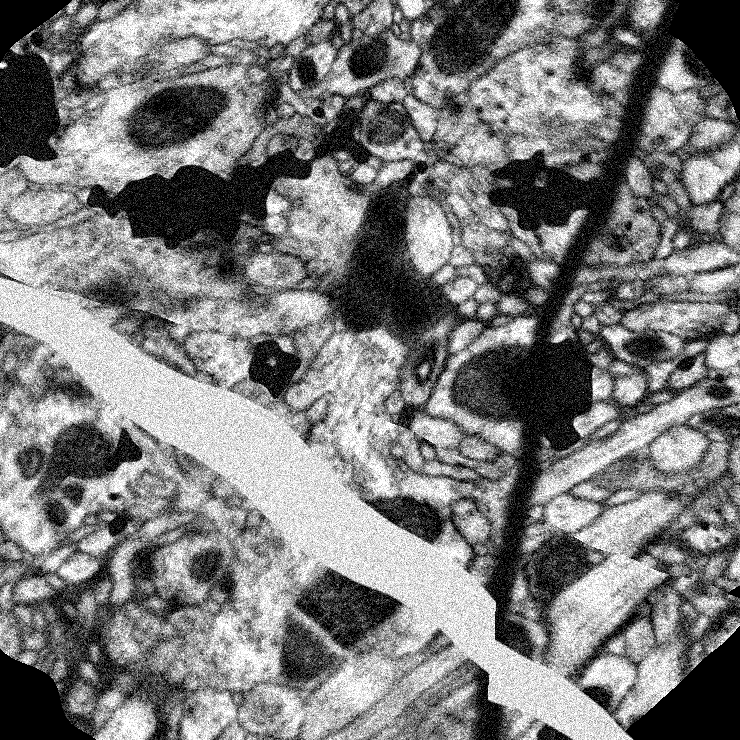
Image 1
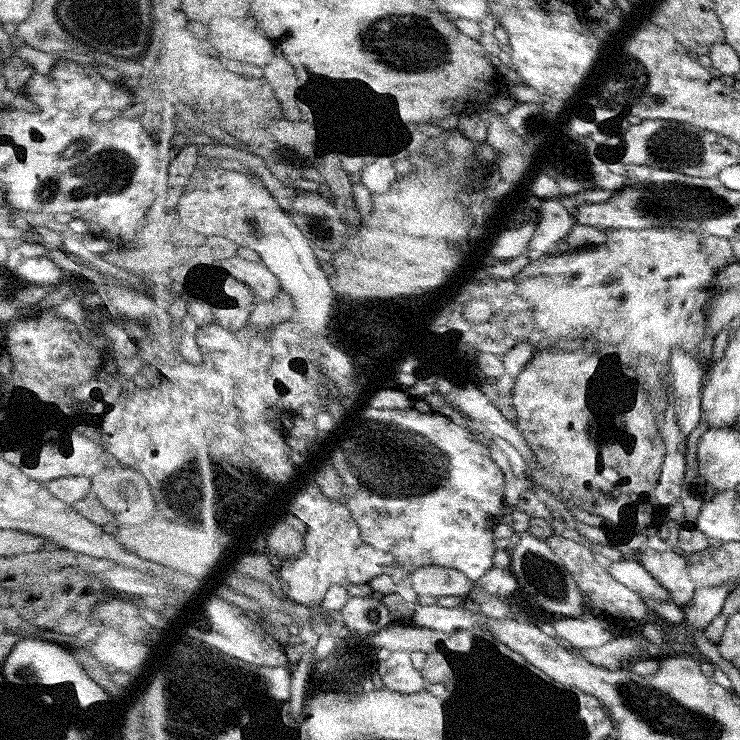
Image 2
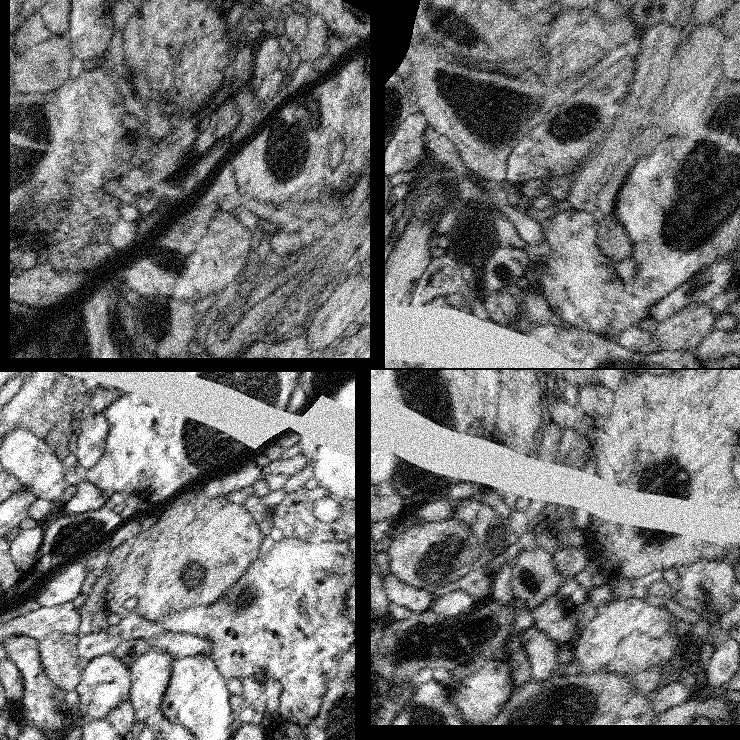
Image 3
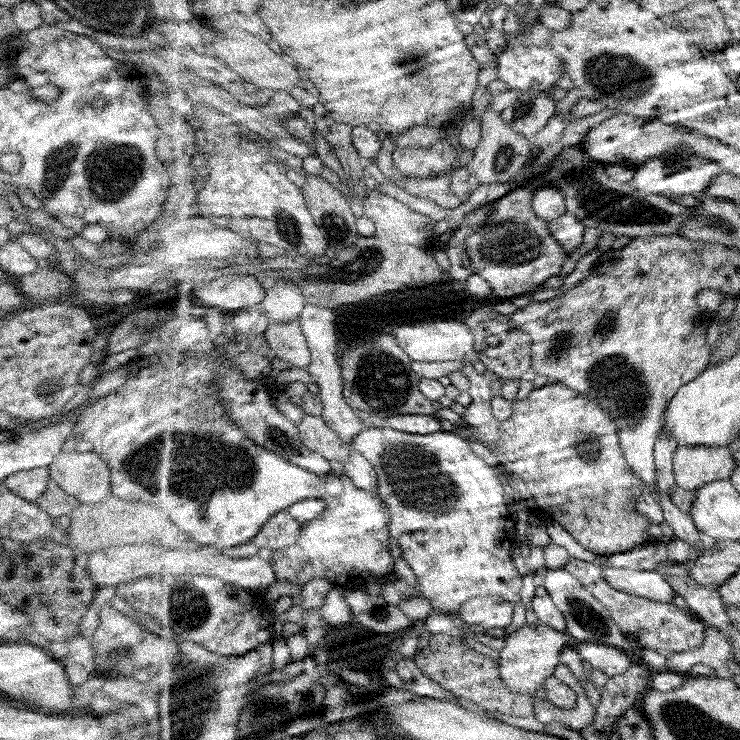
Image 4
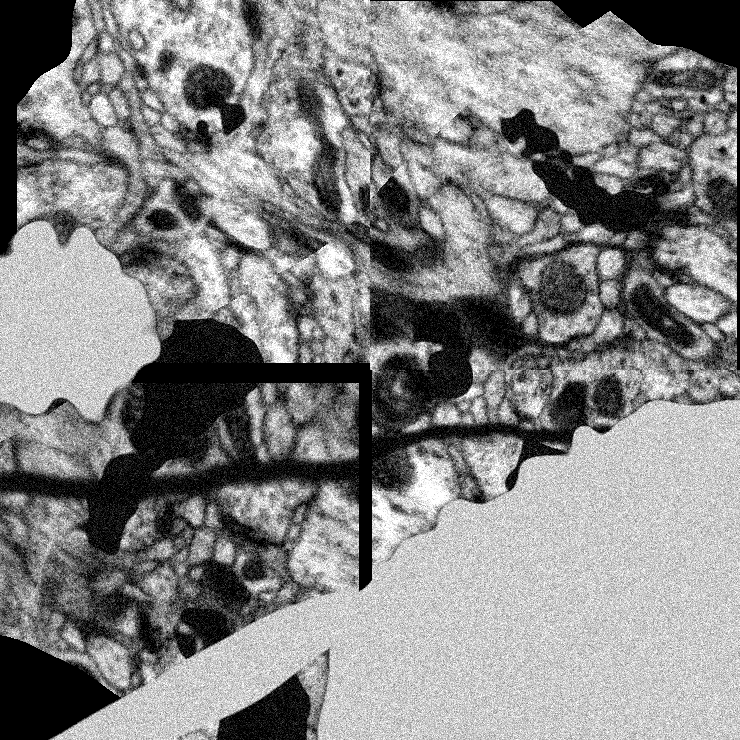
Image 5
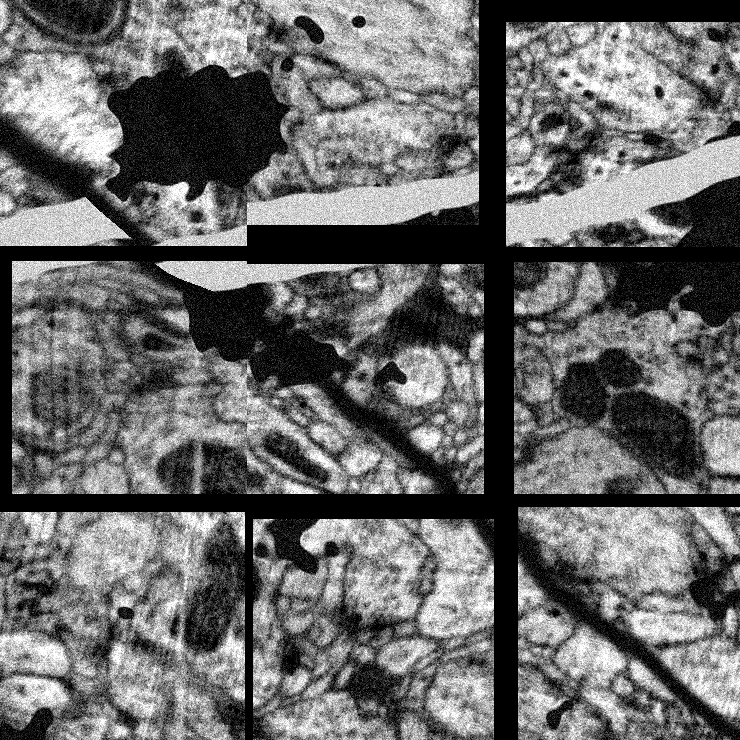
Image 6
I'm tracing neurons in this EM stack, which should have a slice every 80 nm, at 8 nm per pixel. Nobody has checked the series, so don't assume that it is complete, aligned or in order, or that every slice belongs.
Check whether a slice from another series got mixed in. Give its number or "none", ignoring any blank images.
none

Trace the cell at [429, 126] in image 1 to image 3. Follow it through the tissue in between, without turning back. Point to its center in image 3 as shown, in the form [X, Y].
[417, 601]

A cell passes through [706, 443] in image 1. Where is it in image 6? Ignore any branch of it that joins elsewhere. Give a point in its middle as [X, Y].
[595, 656]

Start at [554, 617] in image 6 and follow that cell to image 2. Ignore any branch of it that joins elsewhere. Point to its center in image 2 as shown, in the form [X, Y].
[435, 582]

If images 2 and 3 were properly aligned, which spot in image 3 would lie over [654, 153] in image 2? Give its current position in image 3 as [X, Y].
[431, 714]

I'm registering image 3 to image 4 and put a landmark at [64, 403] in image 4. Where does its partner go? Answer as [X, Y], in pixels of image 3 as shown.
[124, 69]

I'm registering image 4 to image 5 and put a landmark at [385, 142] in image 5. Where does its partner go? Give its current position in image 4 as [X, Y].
[338, 140]

